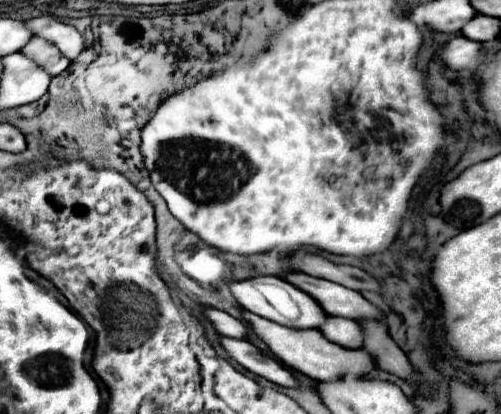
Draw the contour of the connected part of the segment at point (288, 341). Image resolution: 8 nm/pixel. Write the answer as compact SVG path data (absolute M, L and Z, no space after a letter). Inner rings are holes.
M246 310L242 314L242 320L274 352L274 356L280 362L284 362L288 368L292 368L296 372L302 372L308 378L314 378L318 382L328 382L328 380L334 380L334 378L340 378L340 376L346 376L346 374L364 376L364 374L370 374L372 368L376 368L374 366L374 360L364 350L348 350L348 348L342 348L342 346L338 346L338 344L322 338L322 334L318 330L286 328L282 324L270 322L270 320L260 318L260 316L256 316L252 312L246 312Z

